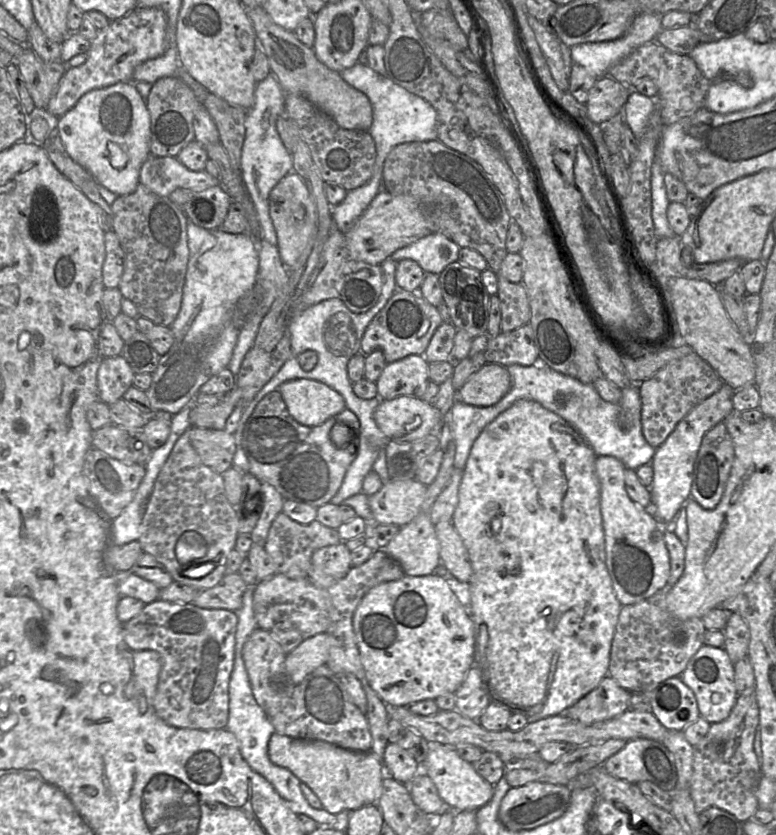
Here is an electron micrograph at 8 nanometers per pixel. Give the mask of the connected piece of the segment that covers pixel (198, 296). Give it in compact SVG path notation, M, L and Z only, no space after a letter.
M188 220L187 237L189 261L183 287L182 303L175 321L170 326L174 342L170 350L161 356L157 369L152 374L152 383L148 390L145 391L153 412L162 410L173 415L170 424L170 434L164 445L152 451L150 458L145 464L145 476L132 501L118 517L112 520L112 540L115 545L124 545L140 538L145 506L154 487L155 480L178 438L191 427L189 415L197 404L189 403L189 401L195 394L200 394L198 390L212 376L228 366L240 330L240 326L236 325L236 306L245 295L251 292L257 283L259 270L258 244L255 243L249 234L231 234L221 228L205 229Z

